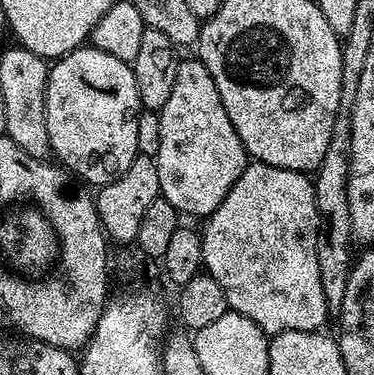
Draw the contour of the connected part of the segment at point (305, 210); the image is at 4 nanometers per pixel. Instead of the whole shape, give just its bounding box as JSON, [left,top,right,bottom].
[201,162,329,334]

